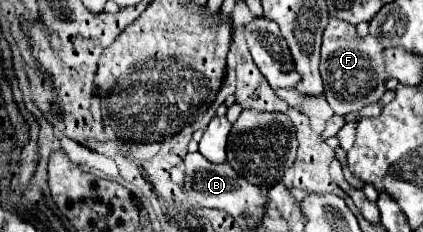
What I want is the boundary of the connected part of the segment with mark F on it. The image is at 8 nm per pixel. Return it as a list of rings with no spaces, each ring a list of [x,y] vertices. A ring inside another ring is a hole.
[[[331,18],[323,32],[321,78],[325,86],[325,100],[339,116],[359,112],[363,106],[377,102],[385,92],[385,80],[387,80],[381,42],[373,36],[359,38],[351,24]]]

